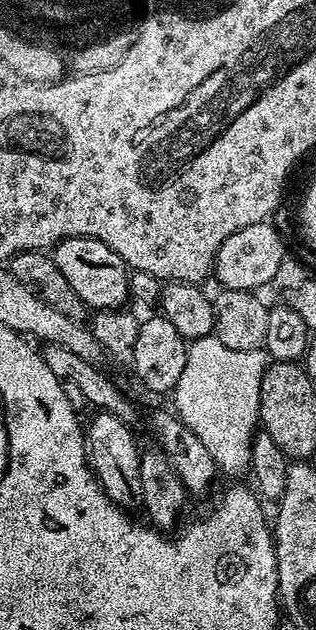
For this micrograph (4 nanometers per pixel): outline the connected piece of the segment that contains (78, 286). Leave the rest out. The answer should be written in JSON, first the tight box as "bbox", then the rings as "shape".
{"bbox":[51,238,131,311],"shape":[[[68,238],[53,247],[51,257],[55,268],[59,268],[63,276],[67,276],[67,284],[75,288],[75,296],[79,296],[79,300],[83,300],[90,311],[116,310],[130,301],[131,271],[115,251],[103,244],[103,240]]]}

